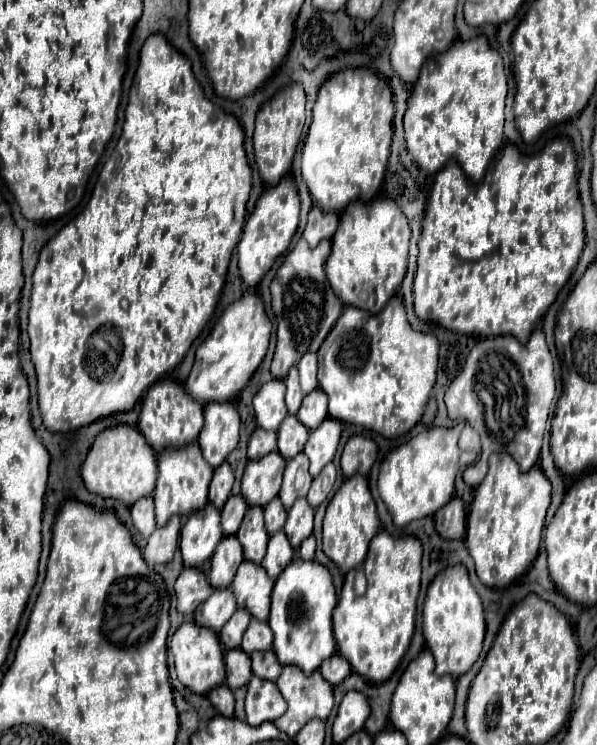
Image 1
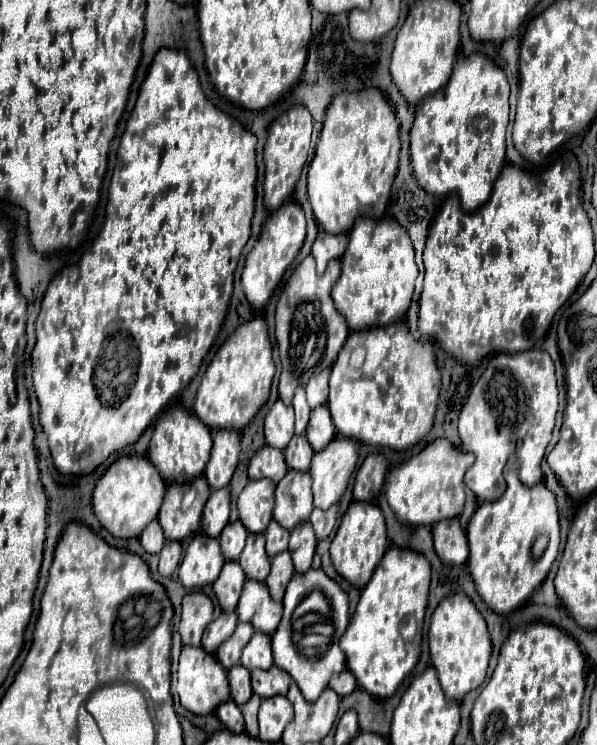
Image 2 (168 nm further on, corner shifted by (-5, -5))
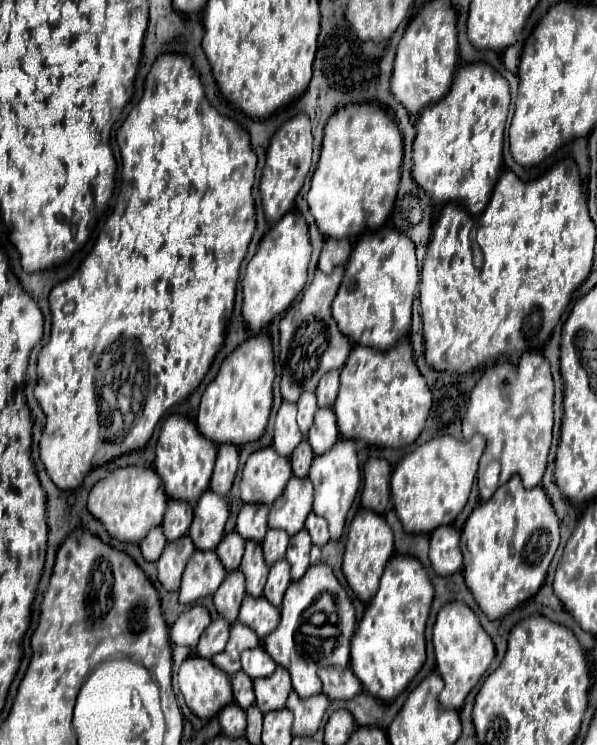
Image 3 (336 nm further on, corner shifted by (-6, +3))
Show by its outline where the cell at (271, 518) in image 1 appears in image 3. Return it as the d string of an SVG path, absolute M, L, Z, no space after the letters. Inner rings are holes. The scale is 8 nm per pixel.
M268 529L266 537L264 537L264 541L262 541L262 549L264 549L264 561L266 561L266 565L274 565L276 561L284 559L288 541L290 541L290 537L288 537L284 531Z

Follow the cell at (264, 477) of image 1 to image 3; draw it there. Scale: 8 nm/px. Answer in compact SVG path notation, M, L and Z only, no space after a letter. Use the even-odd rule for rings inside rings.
M242 505L236 521L236 533L246 541L262 541L268 531L268 505Z

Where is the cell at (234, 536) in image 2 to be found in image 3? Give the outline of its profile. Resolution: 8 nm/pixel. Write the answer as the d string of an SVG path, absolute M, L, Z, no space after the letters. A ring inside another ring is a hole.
M234 531L220 541L216 553L218 553L218 557L220 557L220 561L228 573L236 571L240 567L242 555L244 555L244 539Z

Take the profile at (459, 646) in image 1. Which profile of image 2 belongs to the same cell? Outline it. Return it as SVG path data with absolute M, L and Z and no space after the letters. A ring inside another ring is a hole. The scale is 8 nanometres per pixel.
M465 593L447 595L431 615L429 625L431 663L437 669L439 683L449 699L463 699L471 689L477 689L485 675L491 657L491 639L483 615Z

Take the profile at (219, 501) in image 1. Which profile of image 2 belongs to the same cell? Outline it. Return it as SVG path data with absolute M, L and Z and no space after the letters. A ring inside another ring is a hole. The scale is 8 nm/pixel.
M223 487L209 495L209 501L205 503L205 509L203 509L203 531L207 535L219 537L219 531L229 521L229 511L231 511L229 505L231 505L231 489L229 487Z

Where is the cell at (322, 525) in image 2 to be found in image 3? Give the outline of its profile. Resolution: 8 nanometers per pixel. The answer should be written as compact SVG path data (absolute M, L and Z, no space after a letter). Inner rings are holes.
M310 513L310 515L308 515L308 521L306 521L306 529L308 529L308 533L312 535L314 545L322 547L322 545L326 545L326 543L328 543L328 539L330 539L328 523L326 523L322 517L318 517L318 515Z

